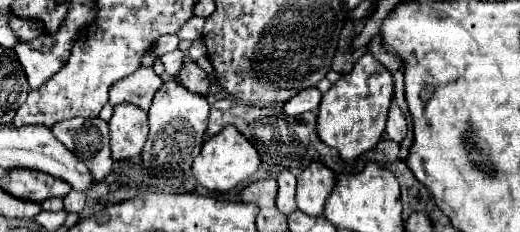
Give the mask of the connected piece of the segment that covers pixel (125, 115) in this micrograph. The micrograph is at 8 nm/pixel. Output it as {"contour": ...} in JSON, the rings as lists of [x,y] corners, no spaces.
{"contour":[[[117,104],[109,120],[111,152],[115,160],[127,160],[141,154],[147,140],[147,112],[133,104]]]}

